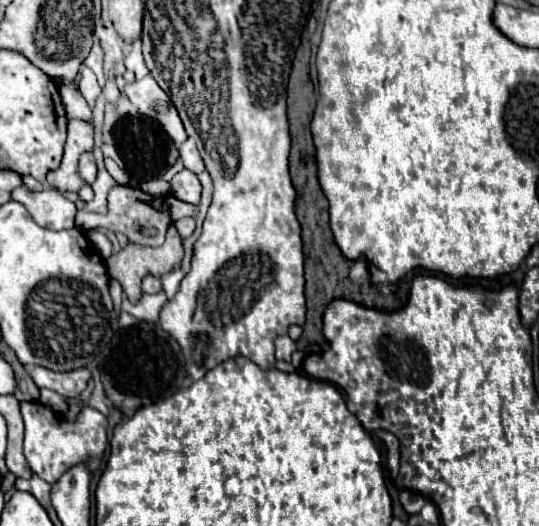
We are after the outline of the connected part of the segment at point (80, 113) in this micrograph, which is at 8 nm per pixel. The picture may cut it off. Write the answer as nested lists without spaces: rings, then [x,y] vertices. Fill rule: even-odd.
[[[61,85],[58,89],[68,119],[92,121],[92,109],[88,107],[86,99],[82,97],[82,93],[74,85]]]

